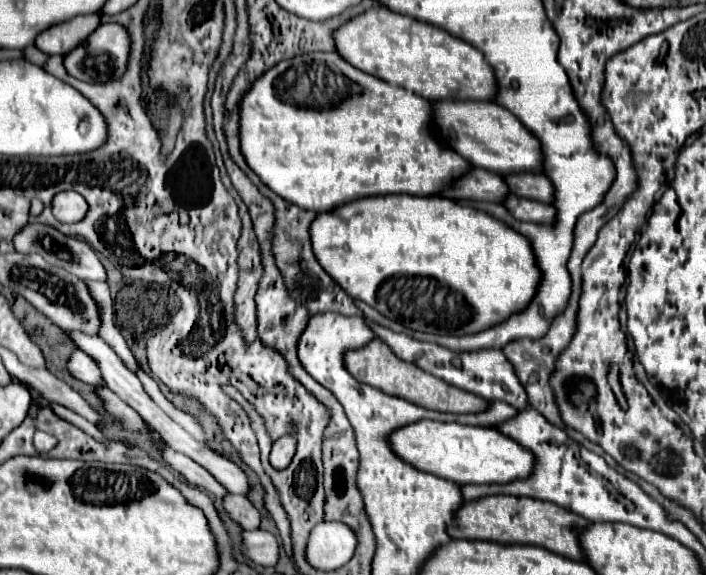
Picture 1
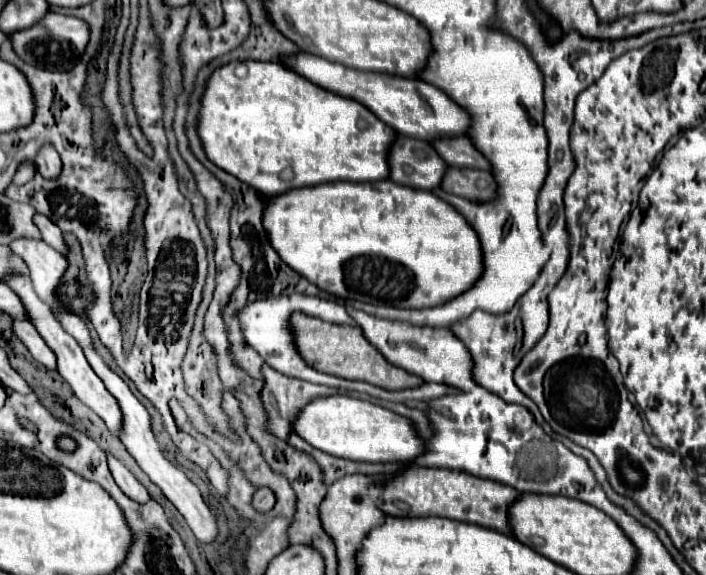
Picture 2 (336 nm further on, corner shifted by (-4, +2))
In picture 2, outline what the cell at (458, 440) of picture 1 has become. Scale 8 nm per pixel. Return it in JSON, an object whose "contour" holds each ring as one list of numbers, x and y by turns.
{"contour":[[348,395,312,399,300,409,296,419,292,421,292,431,300,435,306,443,328,455,368,463,412,463,412,459,420,455,424,443,416,437,414,427,406,417]]}

